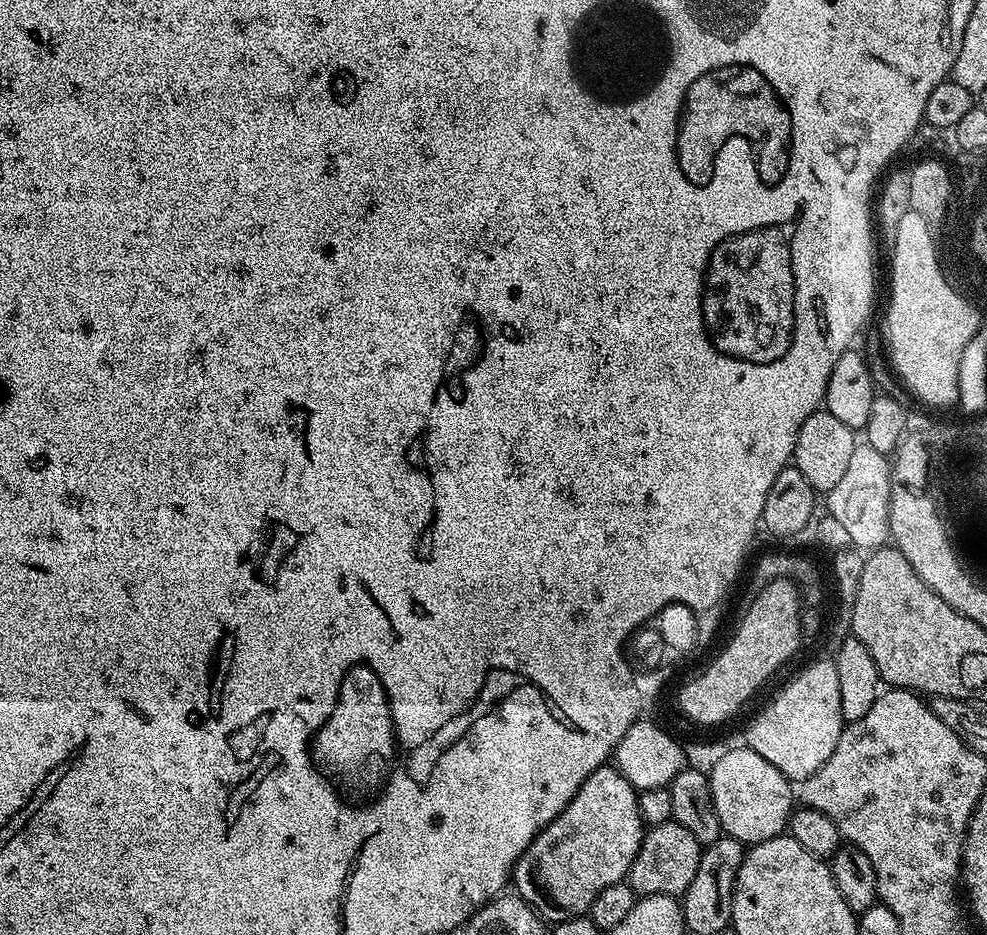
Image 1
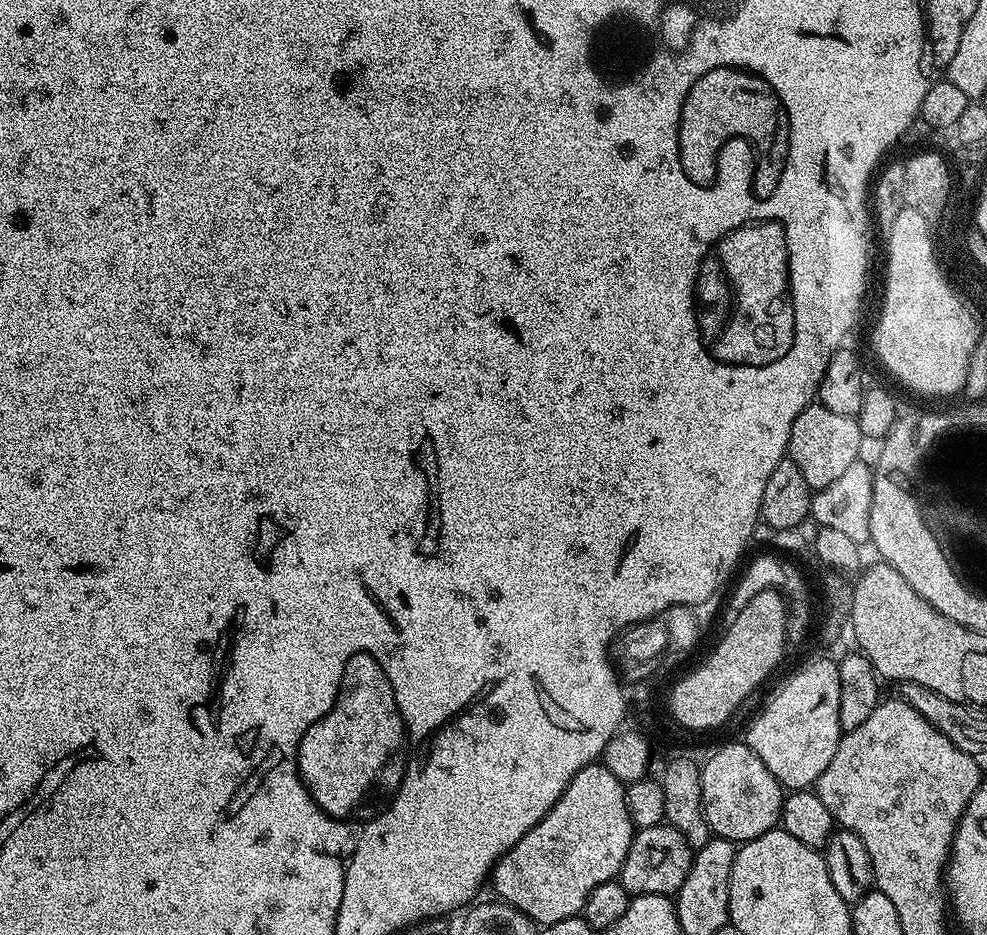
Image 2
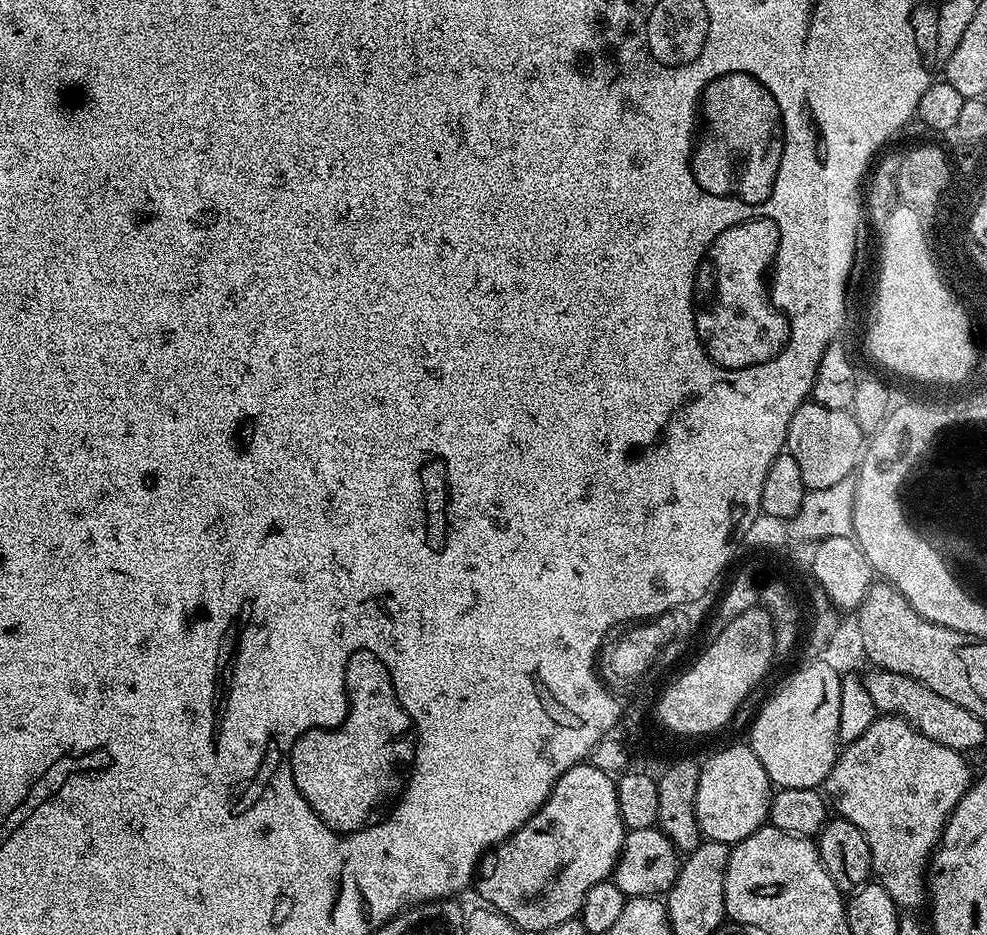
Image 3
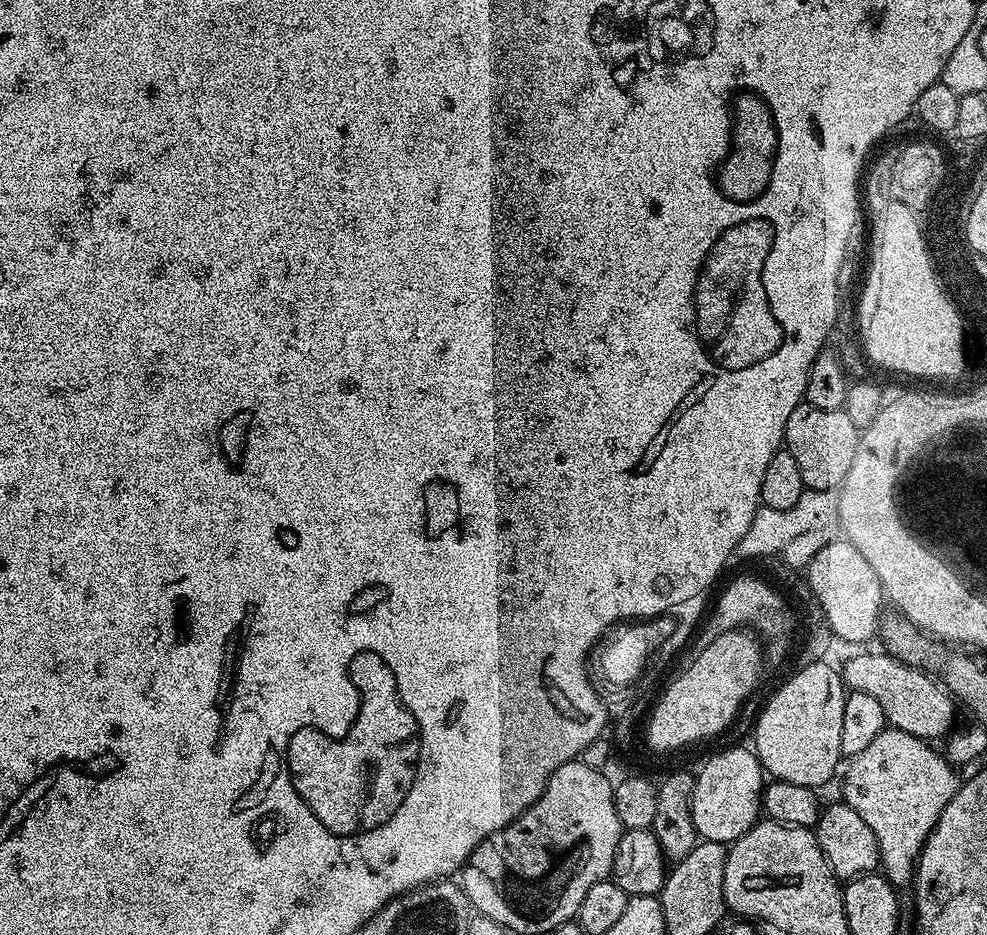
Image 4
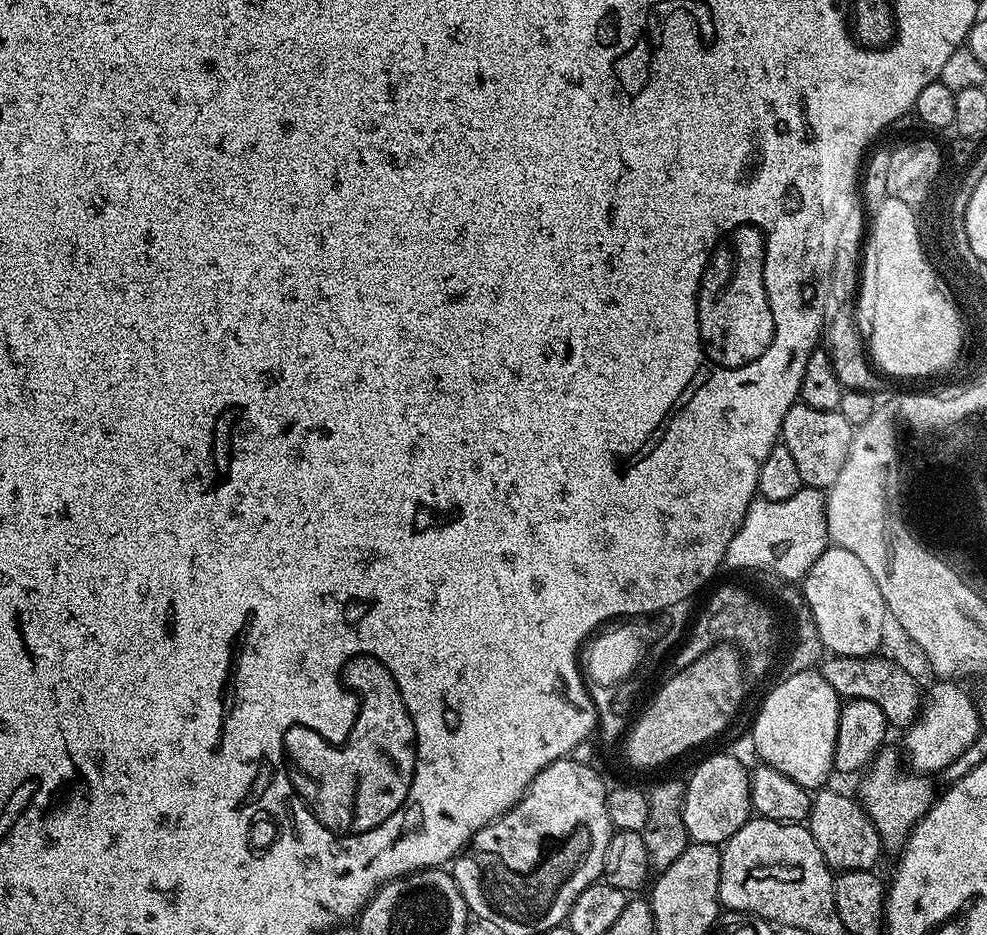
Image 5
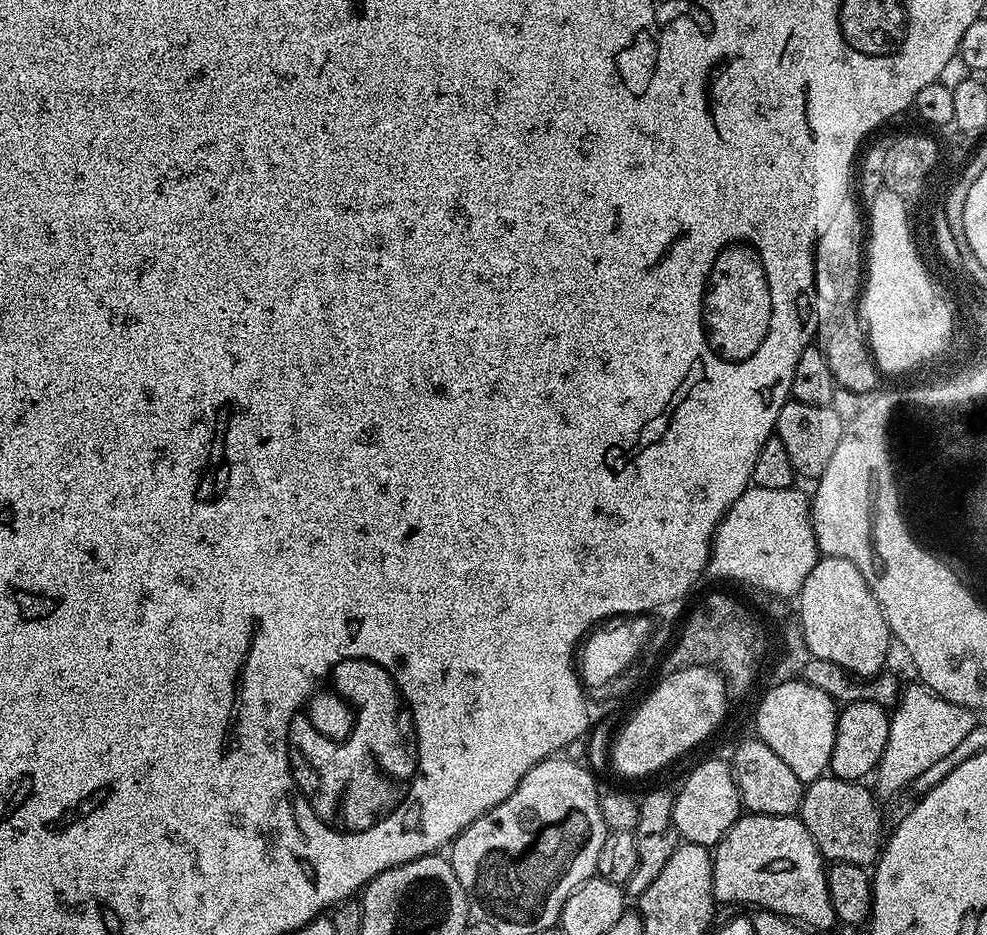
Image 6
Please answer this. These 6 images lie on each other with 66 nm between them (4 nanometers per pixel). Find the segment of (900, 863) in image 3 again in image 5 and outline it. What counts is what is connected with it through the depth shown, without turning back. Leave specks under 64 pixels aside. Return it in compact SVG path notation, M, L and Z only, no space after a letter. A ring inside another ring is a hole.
M891 746L881 748L873 758L866 771L859 777L860 792L858 799L864 812L874 822L880 835L881 845L888 848L893 854L899 853L908 841L908 834L923 816L932 808L932 801L936 799L937 789L932 789L932 784L927 775L906 770L902 763L902 756Z

